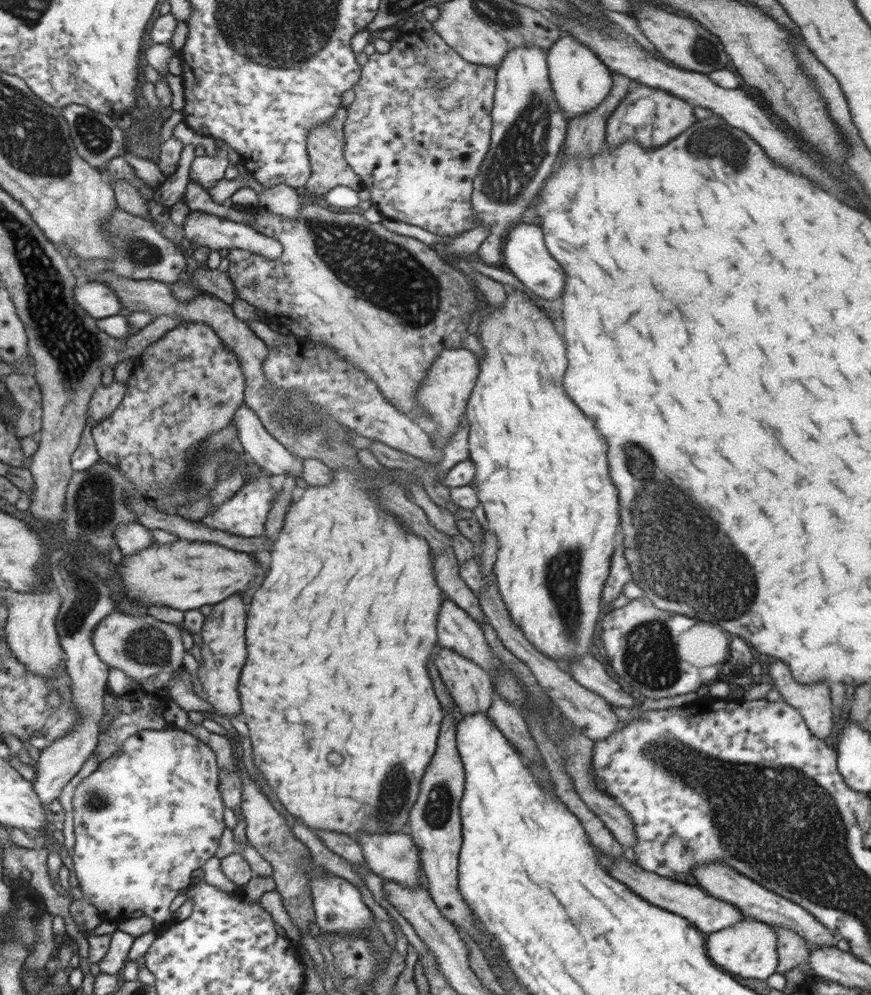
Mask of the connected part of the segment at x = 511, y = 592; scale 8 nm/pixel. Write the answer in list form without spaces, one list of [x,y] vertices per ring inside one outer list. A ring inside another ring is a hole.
[[[507,287],[506,289],[506,300],[504,300],[504,304],[502,304],[502,308],[500,306],[491,306],[492,311],[488,316],[486,316],[478,326],[477,337],[484,348],[484,352],[479,354],[479,366],[480,366],[480,374],[478,374],[478,378],[476,379],[474,388],[472,389],[467,409],[464,414],[468,418],[468,426],[469,426],[469,438],[468,438],[468,450],[470,450],[469,459],[474,462],[476,467],[475,474],[475,482],[476,488],[478,488],[478,498],[481,501],[481,511],[483,522],[493,531],[498,539],[498,556],[497,562],[494,563],[493,569],[491,570],[496,577],[496,582],[498,585],[499,593],[501,594],[502,600],[512,617],[513,623],[520,628],[520,630],[524,633],[524,636],[529,640],[530,643],[533,644],[540,652],[543,652],[546,656],[554,659],[558,664],[562,662],[562,664],[566,664],[570,659],[575,659],[577,656],[582,655],[591,655],[589,652],[590,645],[592,644],[592,636],[594,636],[594,632],[596,632],[596,624],[598,624],[598,620],[600,620],[600,600],[603,600],[602,593],[605,582],[608,578],[608,570],[611,567],[612,554],[614,554],[614,550],[616,550],[617,544],[619,540],[616,540],[616,546],[614,546],[614,536],[618,538],[618,534],[620,532],[620,521],[619,521],[619,490],[616,488],[616,485],[613,483],[613,480],[610,476],[609,471],[609,462],[607,461],[607,446],[605,440],[601,437],[599,430],[596,428],[594,419],[591,416],[582,412],[574,401],[567,395],[567,392],[563,387],[563,378],[566,375],[566,370],[568,368],[567,358],[566,358],[566,347],[565,347],[565,339],[559,328],[557,327],[556,322],[554,322],[553,318],[542,309],[538,308],[530,298],[526,295],[526,293],[519,291],[518,289],[512,289],[511,287]]]

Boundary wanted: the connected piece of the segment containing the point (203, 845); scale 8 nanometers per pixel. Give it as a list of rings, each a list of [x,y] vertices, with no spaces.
[[[174,728],[160,731],[153,729],[133,735],[127,740],[127,743],[122,745],[120,752],[116,752],[115,755],[98,764],[98,768],[76,786],[74,797],[72,797],[75,843],[69,853],[74,860],[75,881],[79,882],[84,899],[97,908],[102,920],[119,924],[128,919],[126,917],[128,914],[138,910],[138,912],[144,912],[146,916],[152,918],[157,929],[172,923],[174,920],[174,914],[170,910],[172,901],[182,889],[187,889],[190,886],[195,879],[195,874],[206,864],[206,860],[215,857],[216,852],[219,851],[223,832],[227,828],[223,817],[226,806],[222,801],[220,789],[218,789],[219,771],[216,754],[212,751],[211,743],[196,738],[186,730]]]

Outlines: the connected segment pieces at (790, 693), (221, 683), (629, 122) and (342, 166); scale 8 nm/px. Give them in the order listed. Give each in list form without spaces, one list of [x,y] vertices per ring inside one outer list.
[[[780,659],[771,662],[769,673],[783,701],[799,712],[811,734],[820,740],[827,738],[834,726],[834,706],[828,686],[824,683],[805,685],[796,682],[789,666]]]
[[[243,594],[232,595],[213,605],[212,614],[205,617],[202,626],[203,644],[200,649],[204,663],[199,666],[198,676],[202,688],[208,694],[208,704],[231,720],[240,719],[241,700],[238,692],[239,676],[247,659],[245,628],[247,612],[244,607]]]
[[[639,83],[637,88],[628,92],[608,117],[605,130],[606,147],[616,148],[626,139],[636,140],[644,148],[660,147],[695,124],[697,118],[693,109],[690,103],[669,92]]]
[[[341,107],[332,116],[333,119],[326,123],[320,123],[314,127],[313,131],[307,134],[307,151],[311,164],[311,175],[305,187],[314,194],[326,194],[335,186],[347,186],[357,190],[362,190],[360,177],[350,168],[344,160],[344,121],[347,117],[347,108]]]

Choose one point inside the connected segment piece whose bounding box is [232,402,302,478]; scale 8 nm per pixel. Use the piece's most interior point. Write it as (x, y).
(271, 455)

